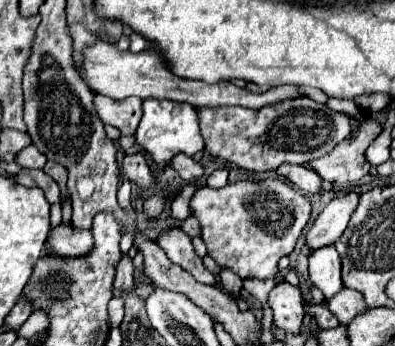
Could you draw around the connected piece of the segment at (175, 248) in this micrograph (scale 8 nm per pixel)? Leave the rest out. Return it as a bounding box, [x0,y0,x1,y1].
[156,225,216,285]

